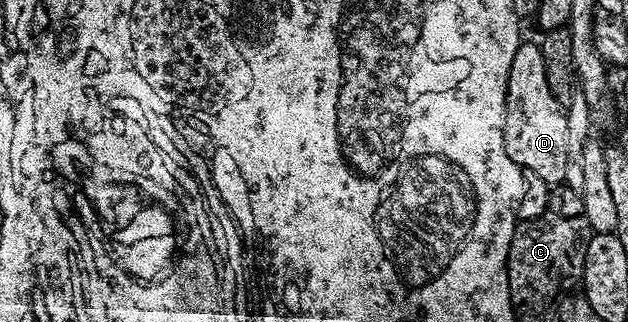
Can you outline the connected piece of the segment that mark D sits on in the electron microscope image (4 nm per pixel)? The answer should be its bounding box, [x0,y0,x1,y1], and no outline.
[505,41,567,184]

